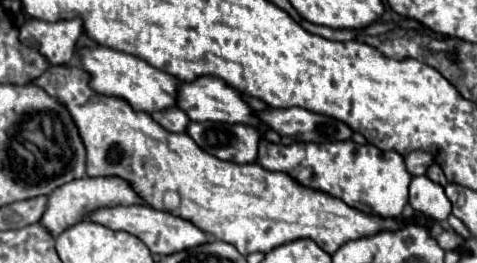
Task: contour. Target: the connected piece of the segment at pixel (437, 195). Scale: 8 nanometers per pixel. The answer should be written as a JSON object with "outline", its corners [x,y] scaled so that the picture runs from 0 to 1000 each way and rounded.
{"outline":[[[891,665],[862,681],[857,779],[912,840],[933,840],[945,810],[945,764],[937,757],[929,711],[908,696]]]}

